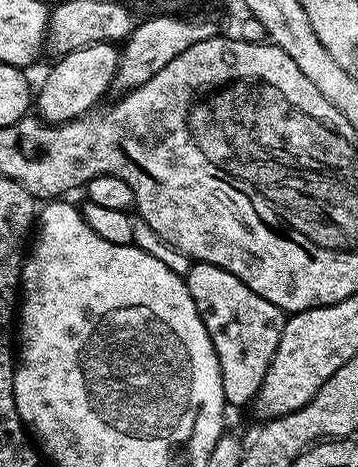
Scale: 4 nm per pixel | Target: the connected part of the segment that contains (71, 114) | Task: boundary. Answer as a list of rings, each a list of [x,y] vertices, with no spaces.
[[[94,43],[90,47],[82,47],[78,51],[70,51],[69,53],[63,54],[63,56],[61,56],[59,58],[59,60],[57,60],[60,62],[58,62],[57,65],[54,66],[53,69],[50,70],[49,73],[45,75],[44,82],[41,83],[40,89],[39,89],[39,85],[38,85],[38,92],[35,94],[35,97],[34,97],[35,112],[37,114],[39,114],[39,116],[41,118],[43,118],[43,120],[45,120],[51,124],[54,124],[54,125],[60,125],[61,122],[63,122],[63,121],[72,121],[76,117],[83,117],[83,116],[93,112],[93,110],[95,110],[97,108],[97,106],[99,106],[101,104],[101,102],[99,103],[99,101],[103,99],[104,92],[107,94],[109,92],[109,90],[111,90],[111,88],[112,88],[112,80],[114,79],[114,75],[118,71],[120,52],[121,52],[121,50],[119,48],[117,48],[117,46],[115,44]]]

